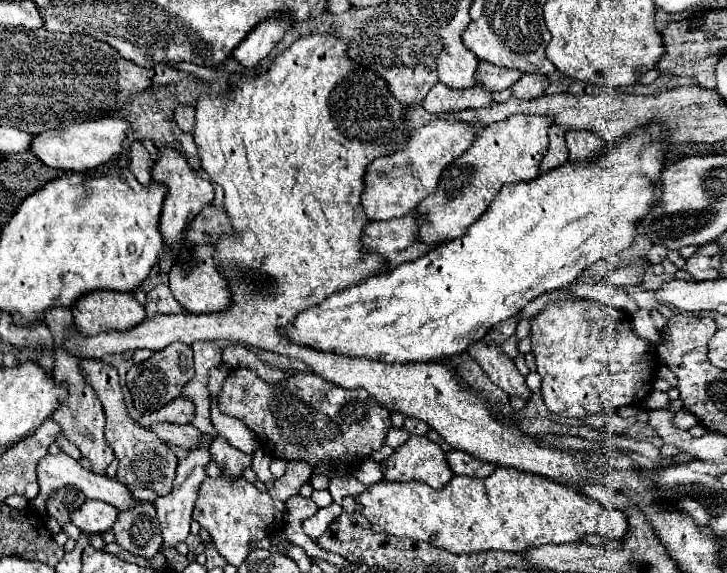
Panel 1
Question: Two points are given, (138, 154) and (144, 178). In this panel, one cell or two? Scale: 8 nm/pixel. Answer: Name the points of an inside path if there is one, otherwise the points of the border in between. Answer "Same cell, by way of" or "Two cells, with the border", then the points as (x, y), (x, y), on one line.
Same cell, by way of (140, 166)

